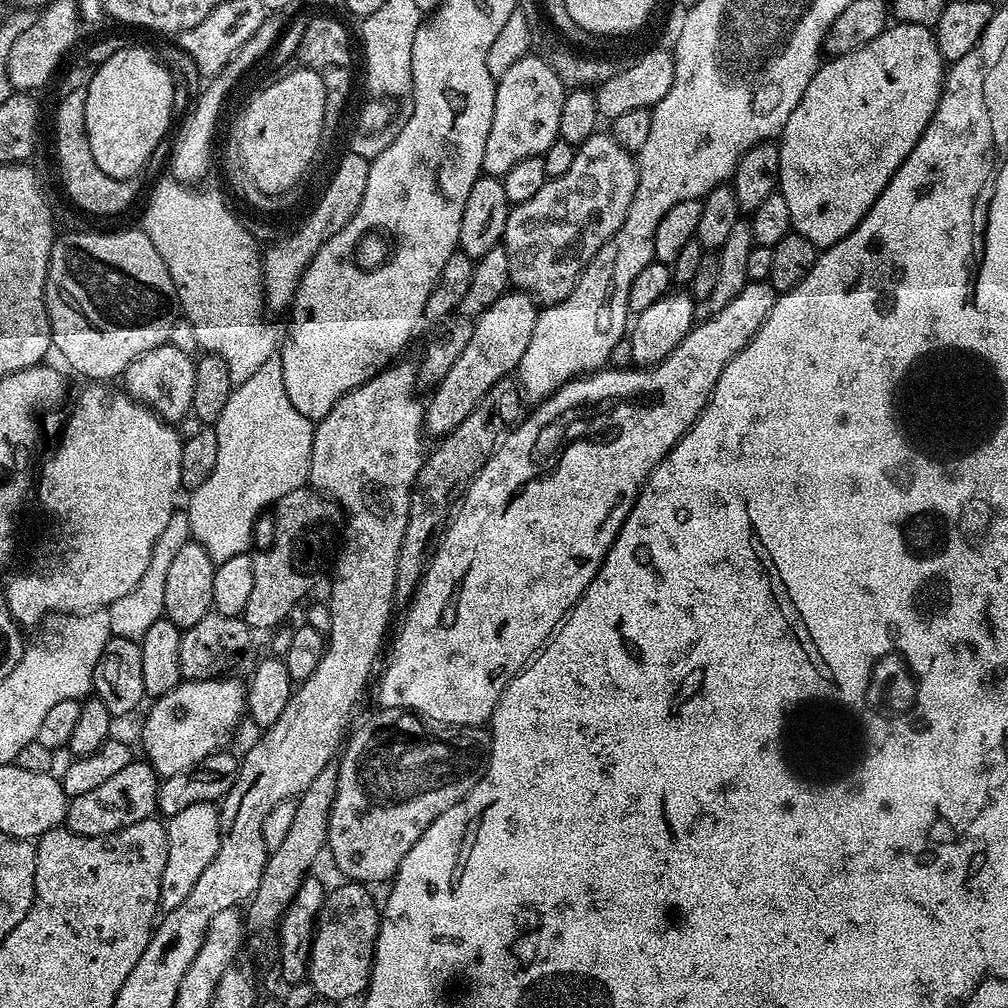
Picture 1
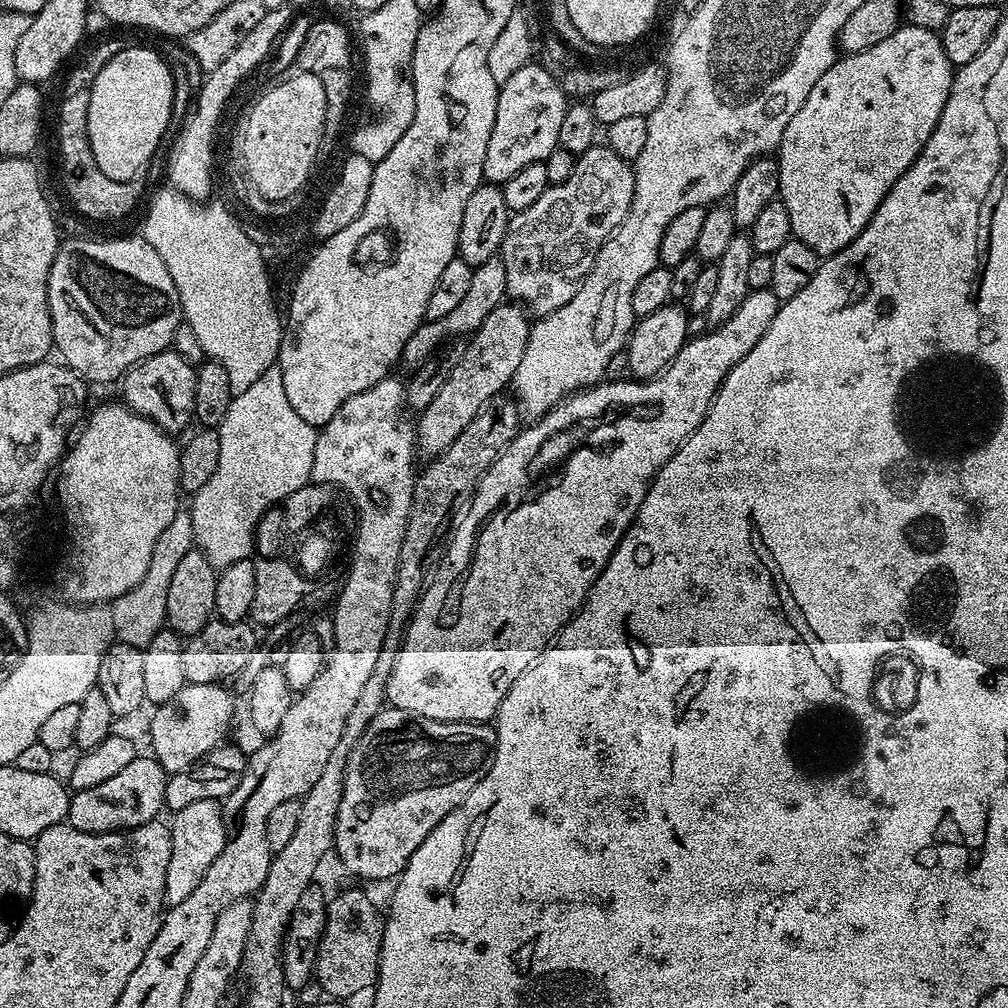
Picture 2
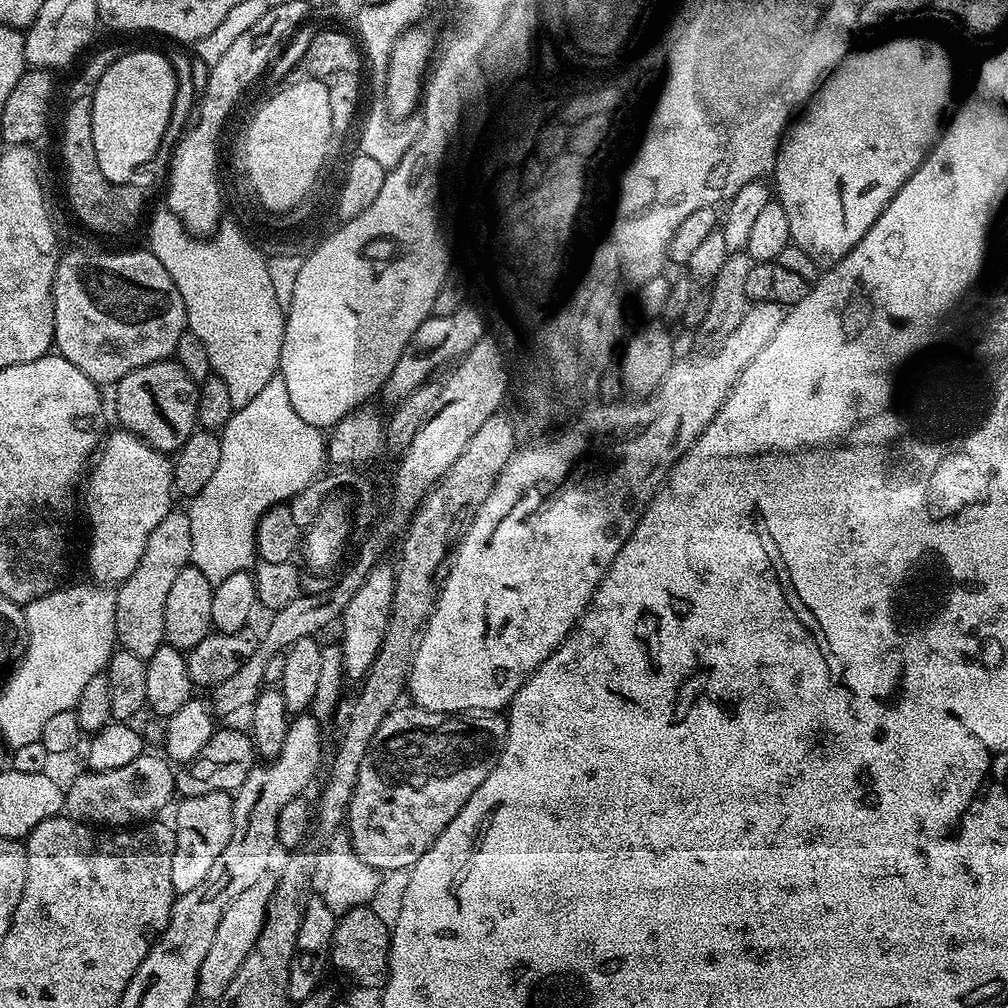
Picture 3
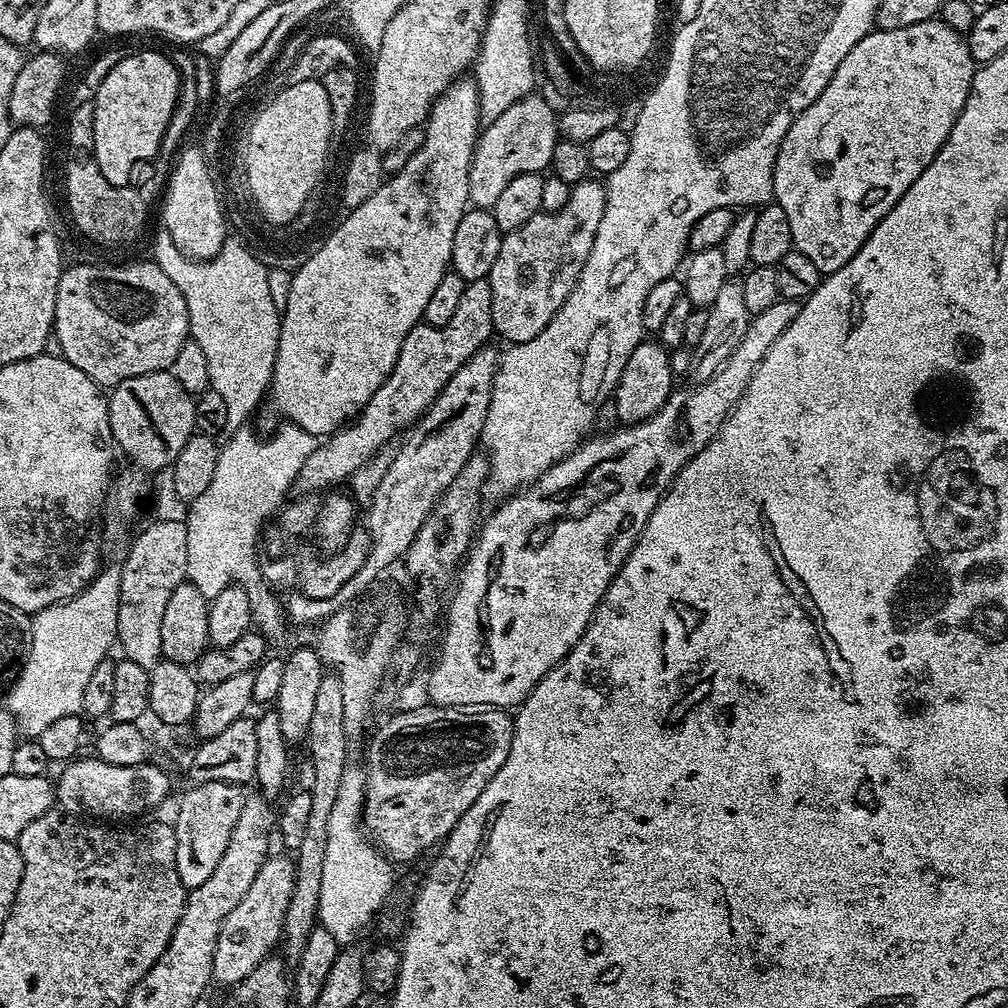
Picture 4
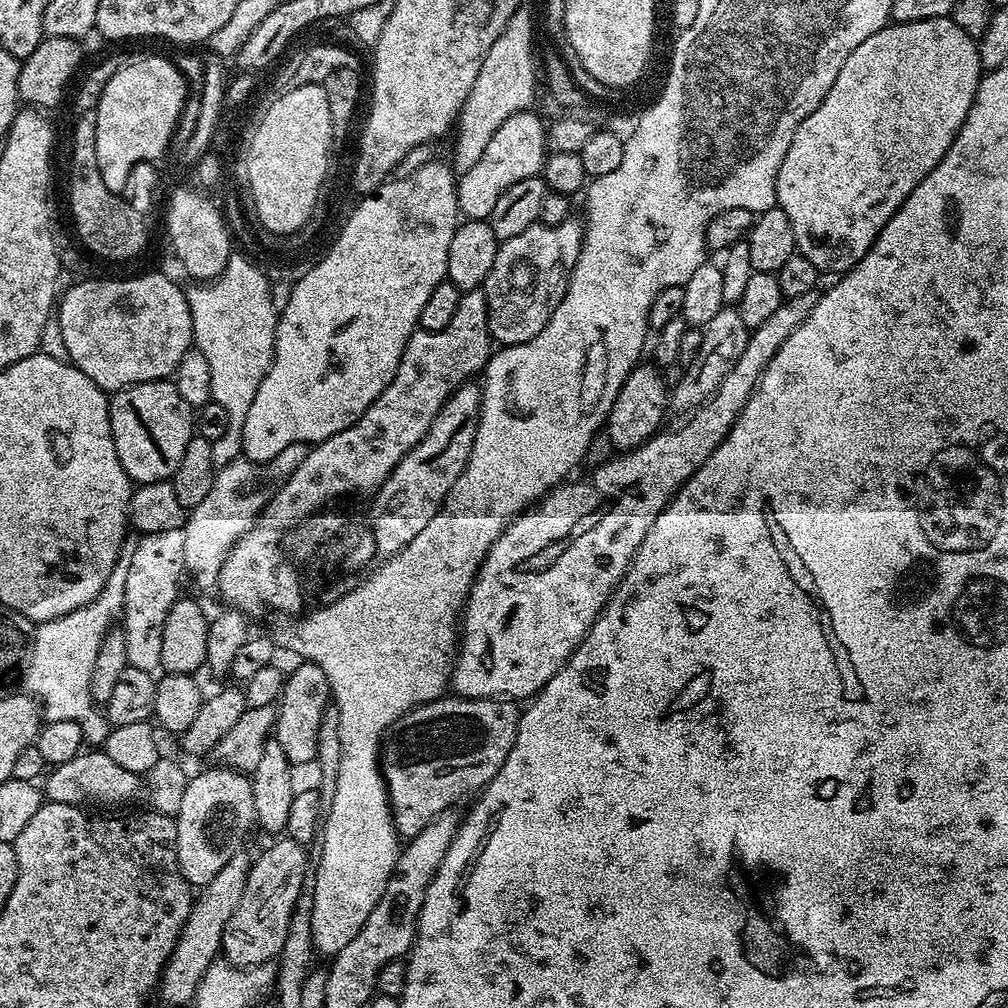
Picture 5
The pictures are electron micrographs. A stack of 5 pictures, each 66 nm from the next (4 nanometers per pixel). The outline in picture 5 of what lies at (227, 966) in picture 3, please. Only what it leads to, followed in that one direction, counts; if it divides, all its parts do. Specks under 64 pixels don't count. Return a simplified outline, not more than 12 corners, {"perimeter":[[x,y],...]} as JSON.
{"perimeter":[[287,838],[251,861],[223,959],[259,968],[279,957],[310,876]]}

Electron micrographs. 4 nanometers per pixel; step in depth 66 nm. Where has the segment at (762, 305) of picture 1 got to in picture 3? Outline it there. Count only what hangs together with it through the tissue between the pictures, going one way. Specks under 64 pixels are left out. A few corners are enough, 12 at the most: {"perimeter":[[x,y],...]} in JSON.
{"perimeter":[[755,301],[656,392],[519,449],[406,692],[496,714],[568,639],[782,326]]}

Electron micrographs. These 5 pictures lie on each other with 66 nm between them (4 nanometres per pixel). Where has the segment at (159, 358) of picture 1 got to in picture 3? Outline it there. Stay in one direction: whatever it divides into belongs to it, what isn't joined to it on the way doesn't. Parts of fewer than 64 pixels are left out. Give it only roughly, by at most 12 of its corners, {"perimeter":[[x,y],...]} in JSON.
{"perimeter":[[175,359],[114,385],[116,420],[174,454],[197,431],[197,381]]}

